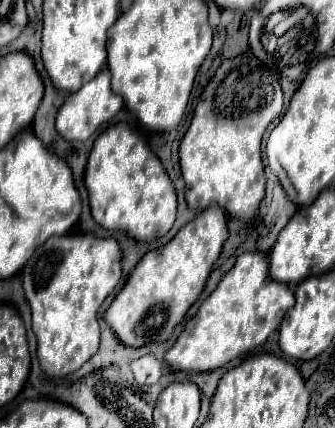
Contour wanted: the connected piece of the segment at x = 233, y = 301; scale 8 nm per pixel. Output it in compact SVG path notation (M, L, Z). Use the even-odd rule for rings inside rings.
M262 251L244 253L220 279L212 295L200 305L198 313L186 323L174 347L164 355L162 361L156 361L152 355L144 355L132 363L134 379L138 385L154 385L160 379L162 365L180 371L214 371L242 353L262 345L268 335L280 327L284 313L292 305L292 289L280 281L272 281L268 275L268 255Z

